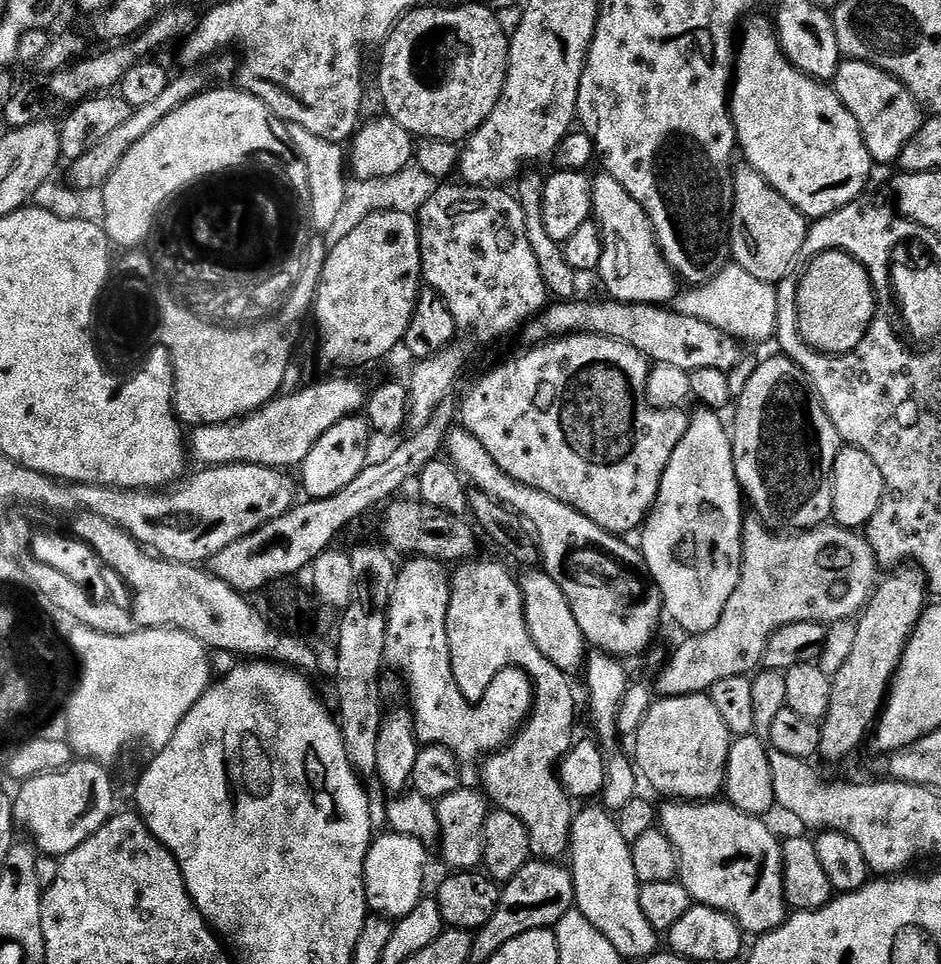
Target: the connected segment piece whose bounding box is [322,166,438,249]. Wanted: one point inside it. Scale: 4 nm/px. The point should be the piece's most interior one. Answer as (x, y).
(406, 191)

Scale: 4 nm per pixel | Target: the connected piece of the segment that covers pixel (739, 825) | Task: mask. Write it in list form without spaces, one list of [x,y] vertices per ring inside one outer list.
[[[668,802],[663,809],[658,812],[658,827],[661,832],[664,832],[668,841],[674,846],[678,857],[678,879],[684,888],[692,895],[693,901],[697,905],[705,908],[713,908],[719,912],[724,912],[726,915],[735,920],[736,925],[740,927],[741,932],[752,938],[759,938],[766,935],[768,932],[779,928],[790,915],[790,909],[787,900],[784,899],[784,854],[782,851],[781,841],[776,841],[776,836],[763,823],[765,822],[759,816],[751,816],[744,813],[729,802]]]

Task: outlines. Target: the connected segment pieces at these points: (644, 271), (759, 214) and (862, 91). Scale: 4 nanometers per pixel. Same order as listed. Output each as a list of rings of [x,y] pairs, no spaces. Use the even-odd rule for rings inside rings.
[[[600,174],[592,185],[594,222],[600,229],[603,254],[598,277],[608,296],[623,304],[653,304],[664,306],[673,301],[678,293],[678,277],[668,264],[656,242],[646,210],[626,191],[619,182]]]
[[[750,166],[737,167],[730,181],[732,186],[732,206],[728,247],[731,259],[746,274],[754,274],[762,282],[776,286],[781,280],[789,279],[791,270],[800,260],[800,251],[806,240],[810,225],[804,216],[792,205],[758,170]]]
[[[841,59],[834,87],[838,98],[854,114],[862,130],[862,138],[877,165],[899,161],[902,150],[914,138],[922,123],[922,109],[901,80],[867,60]]]

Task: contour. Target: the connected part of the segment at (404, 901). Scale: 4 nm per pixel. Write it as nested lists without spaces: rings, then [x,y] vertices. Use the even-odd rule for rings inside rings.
[[[385,833],[373,841],[368,851],[364,863],[364,889],[367,892],[368,907],[375,915],[397,920],[410,914],[423,897],[428,848],[409,835]]]

